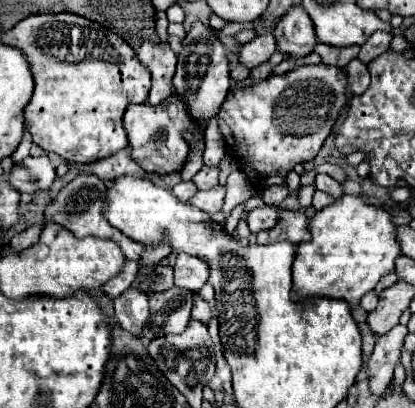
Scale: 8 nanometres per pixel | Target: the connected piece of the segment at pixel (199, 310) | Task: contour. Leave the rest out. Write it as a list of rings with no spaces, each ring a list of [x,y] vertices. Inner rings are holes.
[[[197,293],[193,295],[193,313],[191,313],[195,319],[201,319],[201,321],[209,321],[211,319],[211,307],[205,299],[201,299]]]

